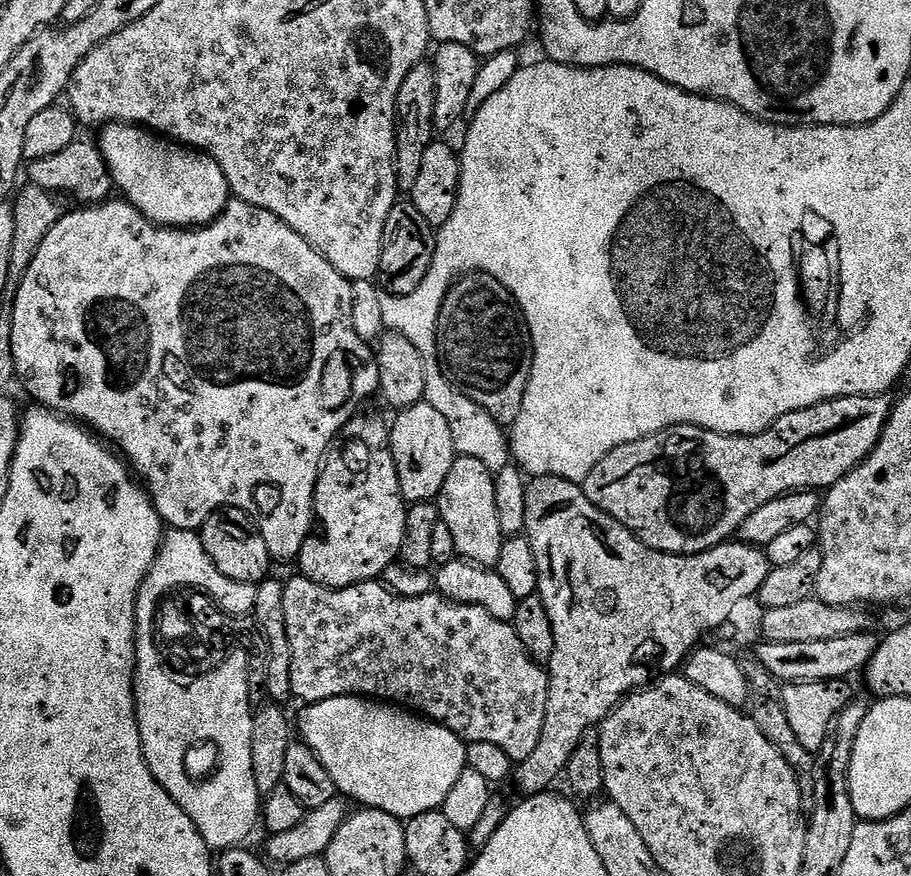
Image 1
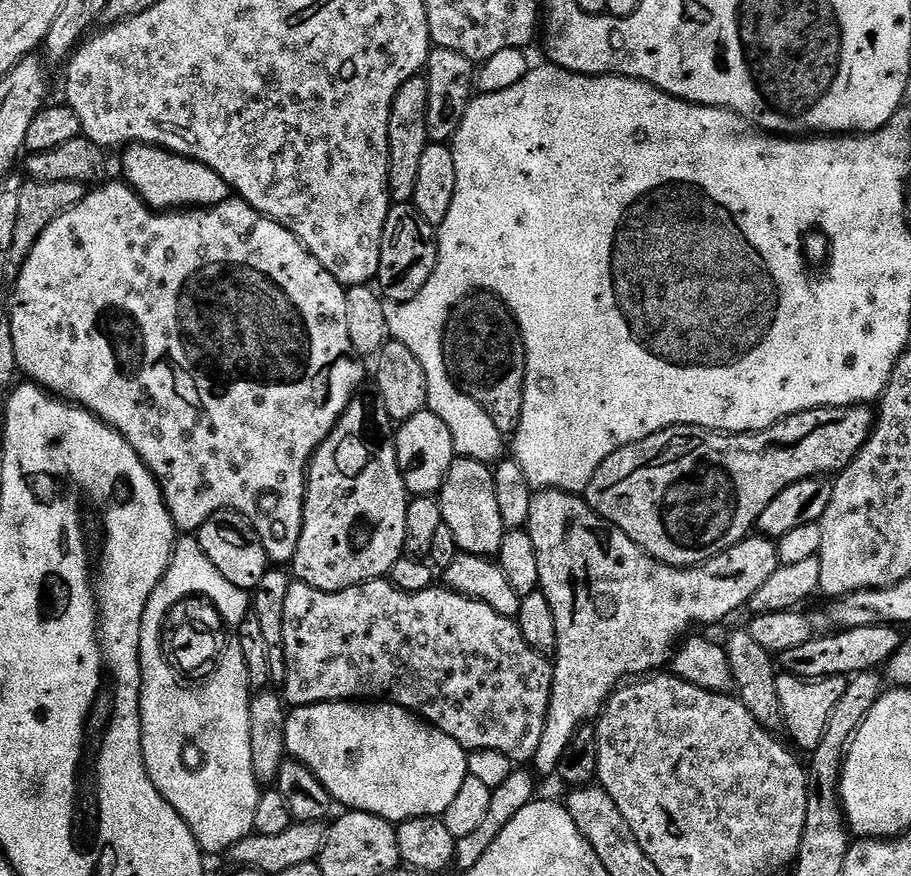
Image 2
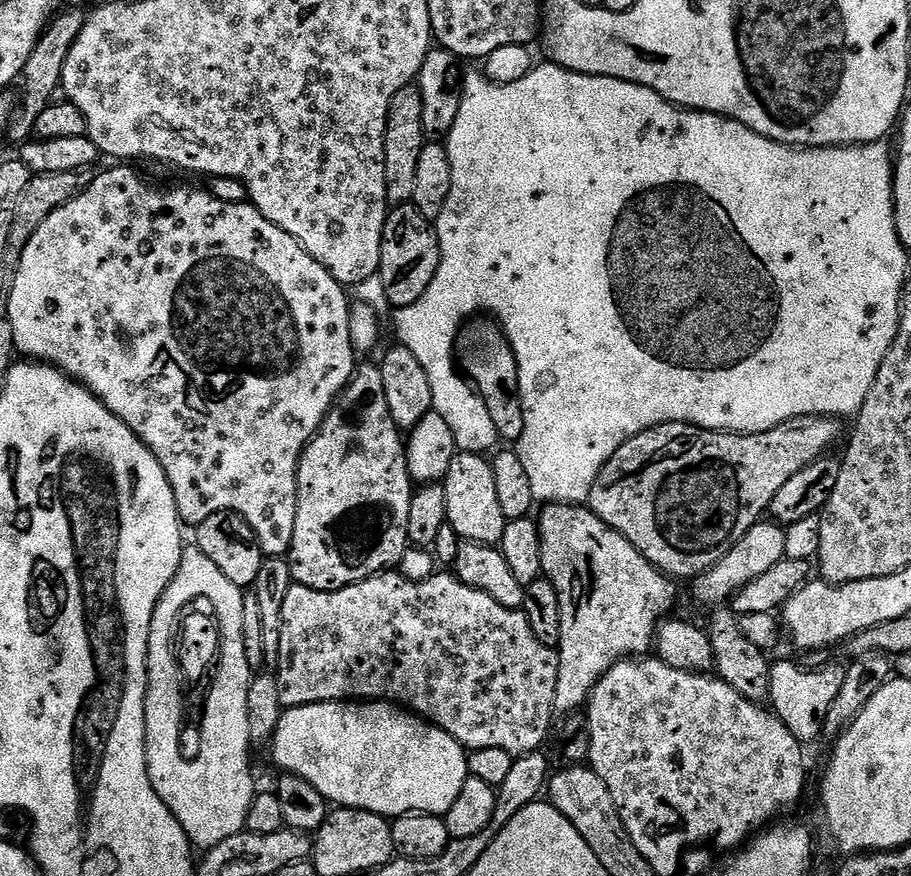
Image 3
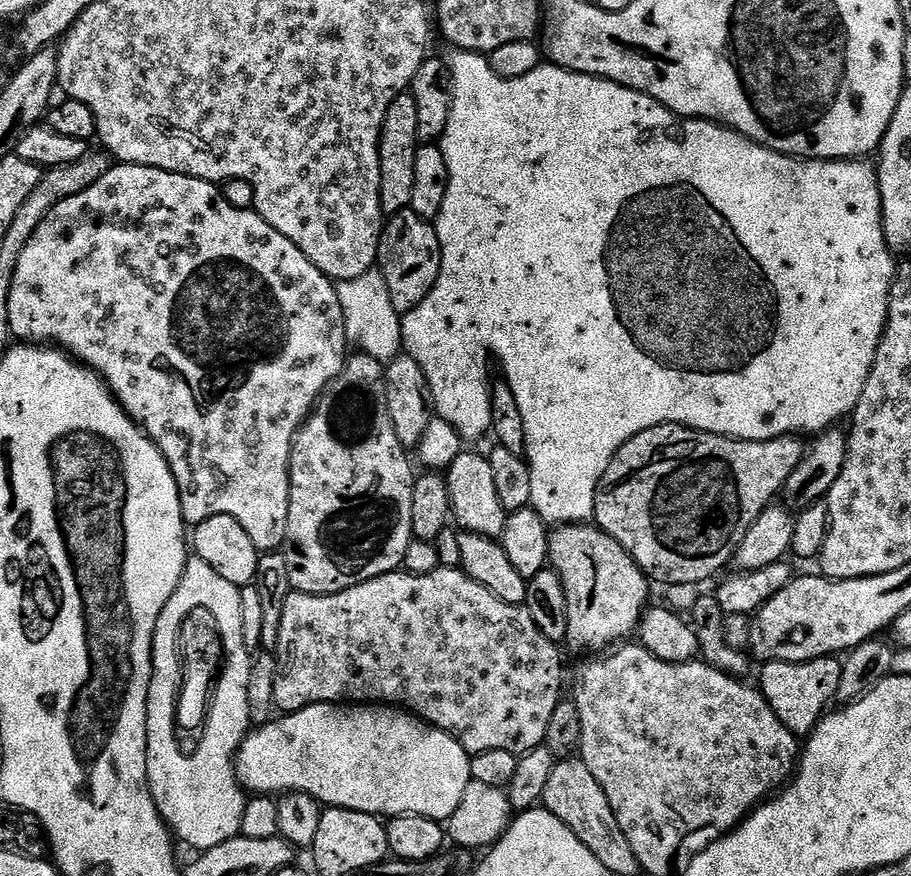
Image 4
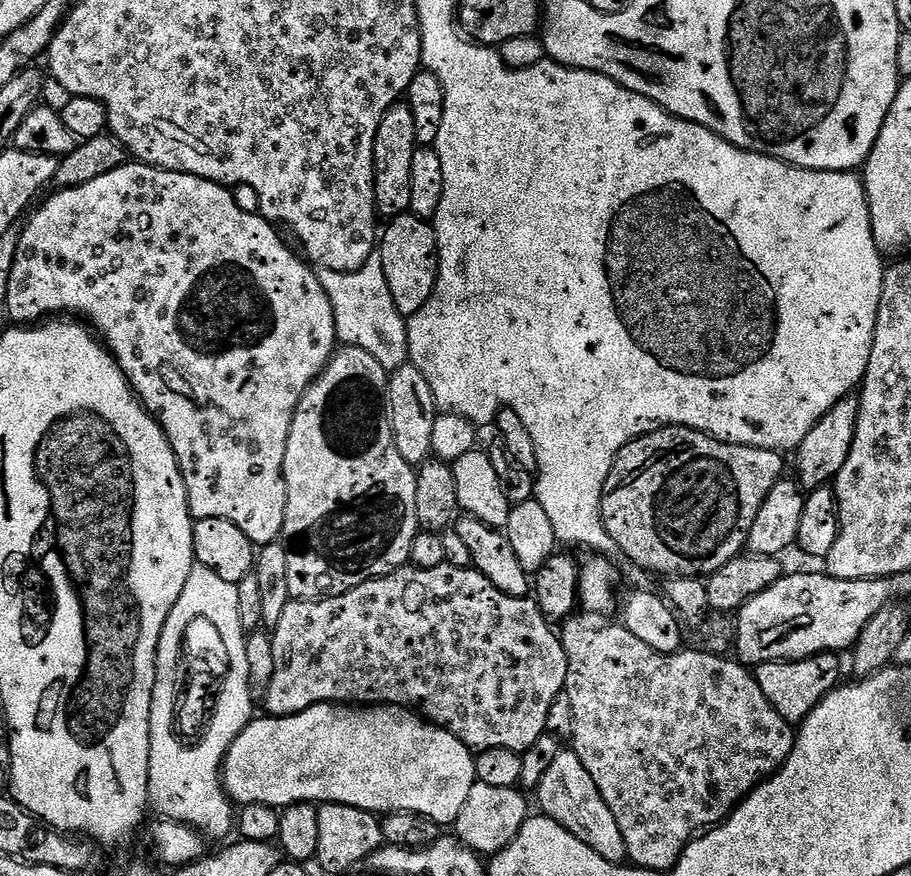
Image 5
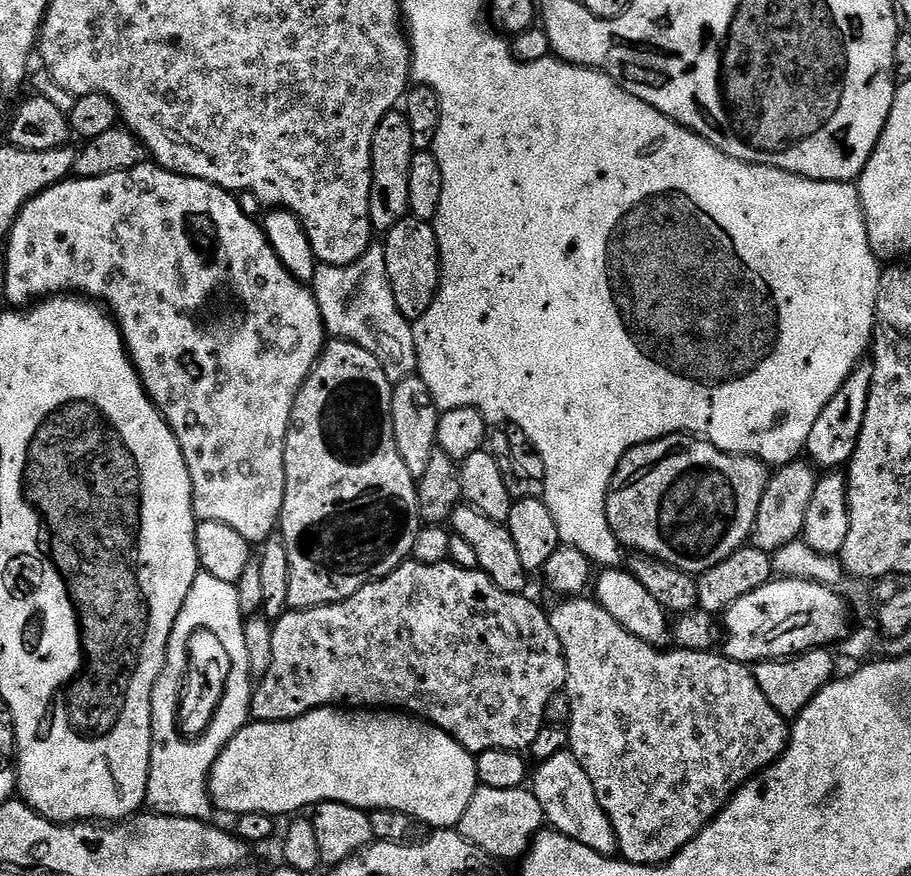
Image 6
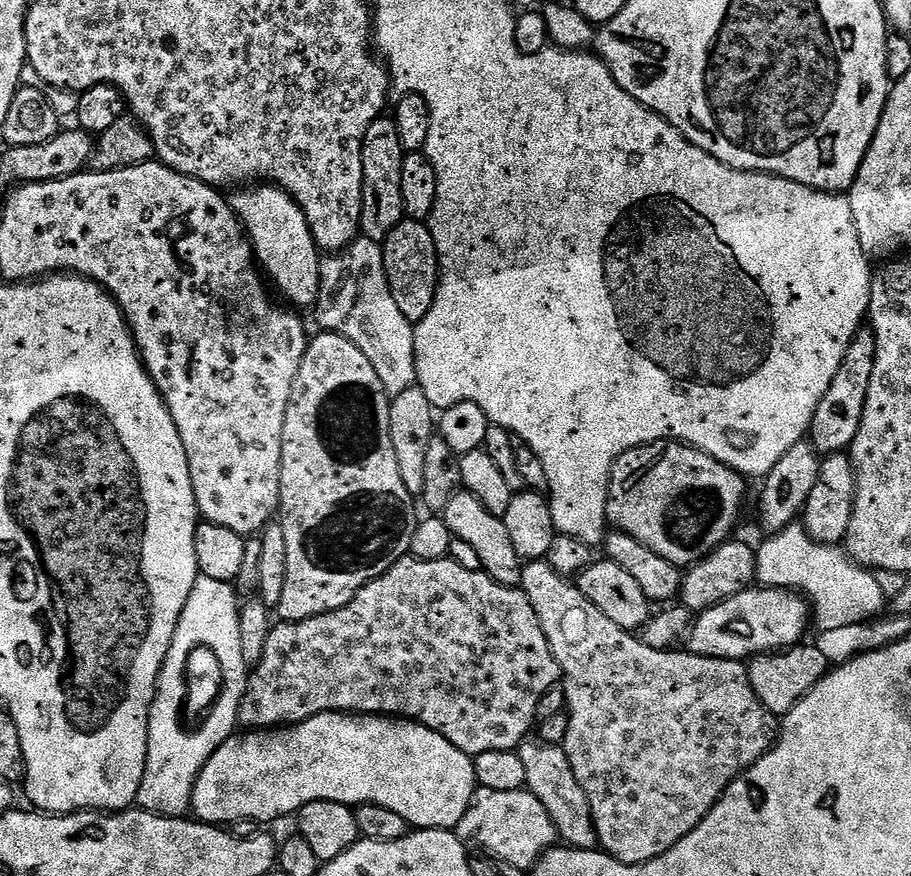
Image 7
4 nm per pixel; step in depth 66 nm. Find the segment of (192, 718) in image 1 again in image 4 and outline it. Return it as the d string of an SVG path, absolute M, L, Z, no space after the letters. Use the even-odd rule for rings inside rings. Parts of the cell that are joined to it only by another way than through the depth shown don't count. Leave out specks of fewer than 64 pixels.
M192 558L184 568L182 578L178 582L178 590L166 602L165 609L158 616L158 626L154 628L154 642L152 643L152 677L148 687L148 701L146 702L146 774L150 794L154 798L156 808L160 811L160 817L174 833L175 839L181 845L189 844L196 848L197 853L210 850L214 846L222 846L222 842L230 842L230 838L240 835L242 826L242 814L246 810L248 800L245 789L236 778L236 753L240 750L240 744L250 731L252 719L250 718L250 670L252 669L253 653L242 639L242 598L240 589L234 586L234 582L226 582L207 562ZM197 604L213 609L219 617L223 632L226 634L227 643L230 645L230 670L224 675L222 687L222 702L214 713L211 723L202 733L204 741L200 749L193 756L187 756L180 749L176 741L176 725L178 719L175 716L173 705L175 689L175 665L176 665L176 639L179 634L180 620Z

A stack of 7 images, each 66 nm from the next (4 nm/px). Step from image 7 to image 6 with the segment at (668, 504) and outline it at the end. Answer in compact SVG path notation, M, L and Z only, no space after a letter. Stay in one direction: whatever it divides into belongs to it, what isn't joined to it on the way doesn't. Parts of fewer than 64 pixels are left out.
M677 434L675 436L663 436L657 440L651 440L645 444L639 444L636 448L631 448L622 458L622 462L616 468L616 473L612 479L612 485L608 487L608 497L606 497L606 518L610 522L610 530L614 530L617 540L625 549L641 556L652 556L655 560L661 560L683 572L699 574L718 566L730 554L734 554L740 548L749 543L752 535L752 527L758 518L758 502L762 502L762 494L768 485L770 475L769 465L763 464L761 460L756 460L753 456L735 456L729 452L718 450L709 440L691 434Z

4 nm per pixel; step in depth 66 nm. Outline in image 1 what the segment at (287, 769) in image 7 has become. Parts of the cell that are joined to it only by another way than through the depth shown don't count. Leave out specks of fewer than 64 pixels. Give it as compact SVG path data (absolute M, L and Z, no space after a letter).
M335 696L303 709L298 724L299 739L326 766L326 774L334 778L334 786L341 797L357 800L357 805L377 808L398 817L401 822L413 820L418 814L443 809L446 794L458 782L458 777L468 767L468 744L450 730L407 708L391 702L381 702L363 696Z

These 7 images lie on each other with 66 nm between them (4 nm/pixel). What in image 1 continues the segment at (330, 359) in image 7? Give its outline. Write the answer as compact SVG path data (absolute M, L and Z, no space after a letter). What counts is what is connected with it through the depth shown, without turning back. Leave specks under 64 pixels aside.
M361 410L355 416L350 418L350 422L346 422L346 426L340 431L339 436L332 441L328 452L324 455L320 477L316 483L316 520L320 532L313 535L302 546L298 557L299 571L306 577L307 580L313 580L315 584L320 584L324 588L349 588L355 584L365 584L367 580L375 580L383 577L386 566L397 563L400 551L402 550L402 538L406 534L406 514L408 509L406 501L402 493L400 493L400 483L398 482L398 470L396 463L392 457L392 437L390 435L389 421L384 421L376 412L367 412Z

